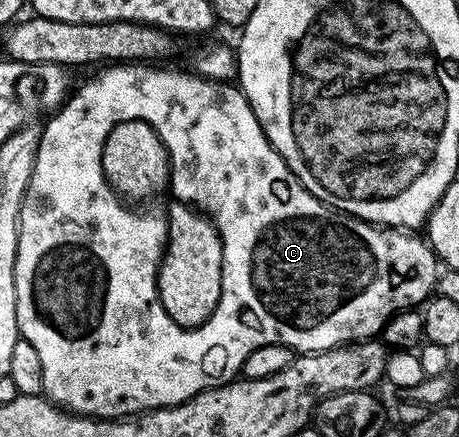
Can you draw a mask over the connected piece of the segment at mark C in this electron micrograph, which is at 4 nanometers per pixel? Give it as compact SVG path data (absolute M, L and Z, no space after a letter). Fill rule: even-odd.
M142 62L115 63L113 66L103 67L99 76L84 81L79 88L77 85L66 103L41 125L40 146L20 210L20 242L16 250L16 322L20 322L21 339L36 346L40 366L44 366L42 390L47 400L73 412L75 416L93 416L103 420L134 418L156 408L172 408L175 404L182 404L193 396L198 396L207 388L231 383L241 373L248 354L252 354L252 350L260 346L283 344L293 348L298 354L327 352L329 348L377 337L395 312L421 305L430 299L440 277L440 261L435 256L434 249L421 235L370 224L355 216L347 216L345 212L335 212L333 208L320 202L320 198L312 195L291 174L284 158L272 147L241 87L230 82L206 80L202 76L194 75L190 70L172 72L168 68L156 67L160 66L149 66ZM128 119L143 120L154 128L170 156L169 191L172 190L177 201L189 204L209 216L222 240L222 279L226 281L222 286L222 300L199 328L182 328L172 322L158 297L158 266L162 263L162 253L166 251L168 223L163 209L161 212L158 208L138 206L133 212L132 209L125 208L130 206L116 194L101 168L101 152L104 150L105 139L114 126ZM230 279L238 280L238 284L230 284Z

